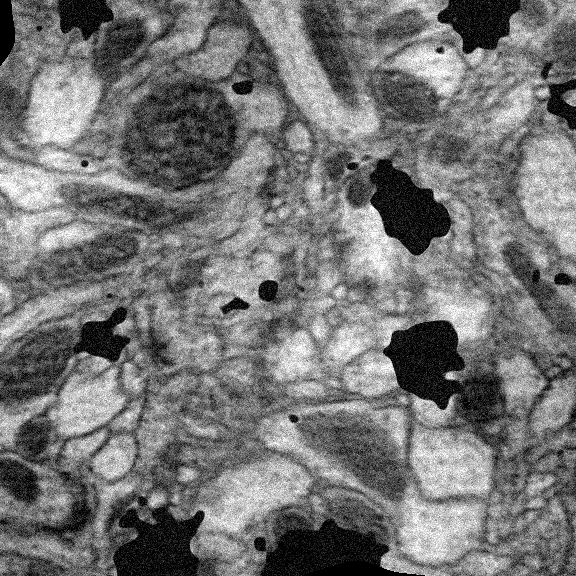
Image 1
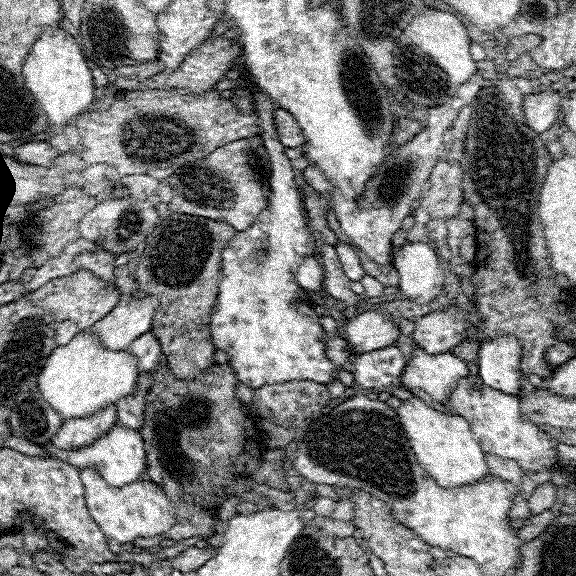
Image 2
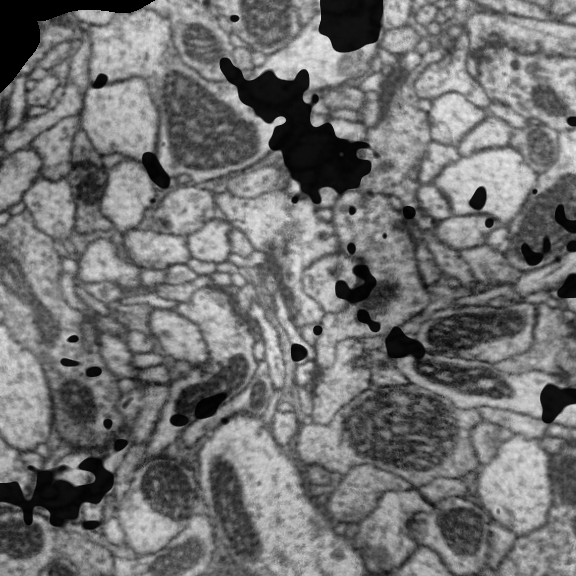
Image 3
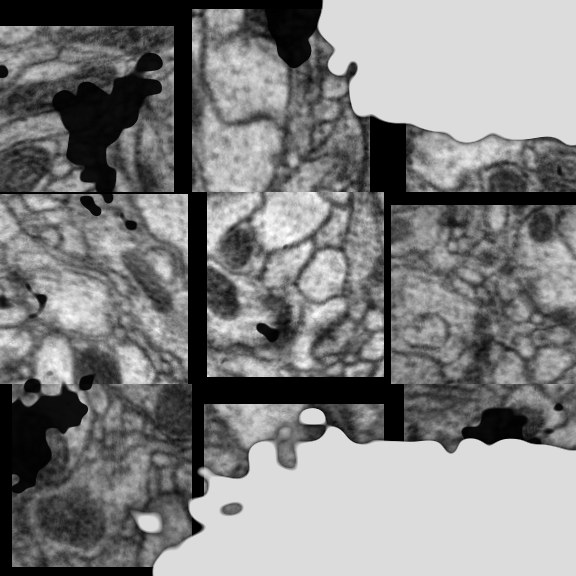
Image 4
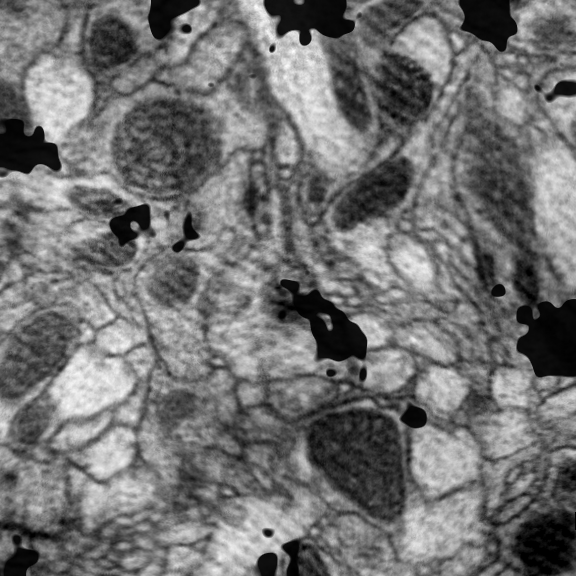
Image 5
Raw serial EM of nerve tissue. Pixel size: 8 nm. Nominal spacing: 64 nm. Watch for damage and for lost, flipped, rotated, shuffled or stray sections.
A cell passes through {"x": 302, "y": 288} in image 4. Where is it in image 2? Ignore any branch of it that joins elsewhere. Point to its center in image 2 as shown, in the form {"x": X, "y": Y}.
{"x": 119, "y": 459}

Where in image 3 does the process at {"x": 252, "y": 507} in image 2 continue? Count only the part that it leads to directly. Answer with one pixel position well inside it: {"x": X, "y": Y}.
{"x": 342, "y": 96}

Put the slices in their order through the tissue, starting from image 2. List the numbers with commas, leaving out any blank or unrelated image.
2, 5, 3, 1, 4

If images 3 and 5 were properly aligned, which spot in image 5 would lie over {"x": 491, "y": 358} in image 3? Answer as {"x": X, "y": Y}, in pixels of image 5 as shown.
{"x": 85, "y": 224}

